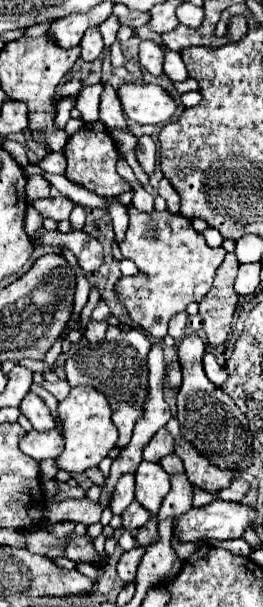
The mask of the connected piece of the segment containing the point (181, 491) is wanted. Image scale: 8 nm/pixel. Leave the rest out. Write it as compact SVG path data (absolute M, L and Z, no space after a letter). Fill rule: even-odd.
M176 474L172 476L172 488L162 502L158 520L166 520L166 518L174 520L184 512L188 512L190 508L192 508L192 484L188 482L186 474Z

